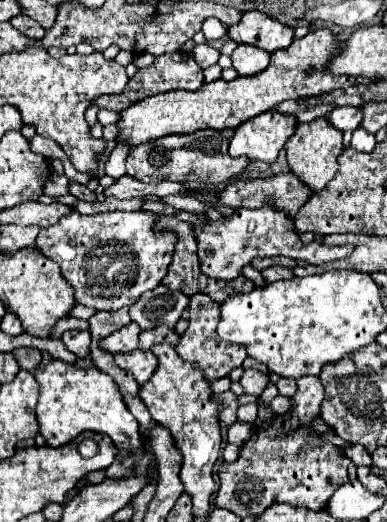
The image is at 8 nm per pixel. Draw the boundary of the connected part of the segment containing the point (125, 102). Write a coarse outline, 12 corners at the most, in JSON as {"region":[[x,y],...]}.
{"region":[[188,52],[158,56],[130,78],[126,92],[100,96],[122,112],[148,96],[198,90],[202,68]]}

